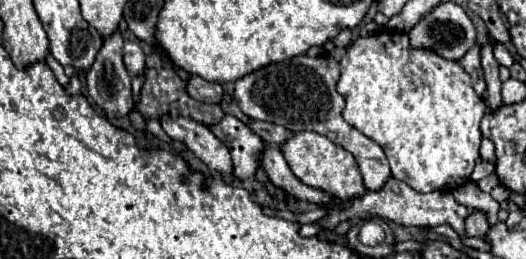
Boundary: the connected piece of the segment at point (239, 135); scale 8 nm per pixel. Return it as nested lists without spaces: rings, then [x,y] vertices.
[[[223,116],[223,120],[209,126],[209,130],[229,148],[233,158],[233,174],[241,180],[253,176],[265,142],[235,116]]]

